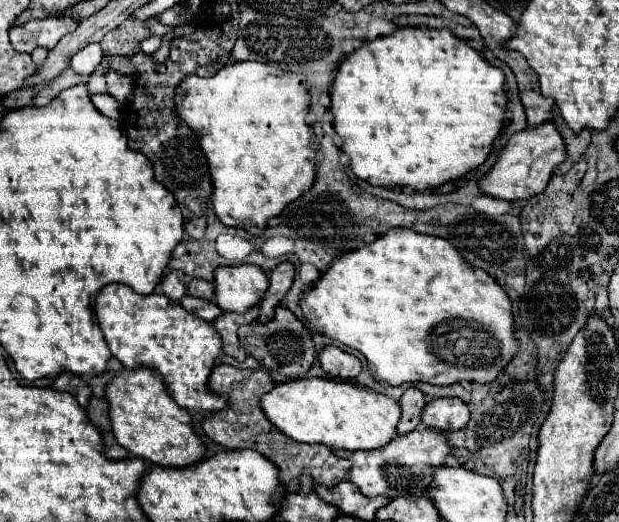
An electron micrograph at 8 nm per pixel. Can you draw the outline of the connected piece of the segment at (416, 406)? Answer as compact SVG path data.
M406 389L402 399L400 399L400 409L402 409L402 417L396 425L396 433L398 435L406 435L410 431L416 429L416 425L420 423L420 413L422 413L422 407L426 405L426 399L424 399L424 393L420 389Z

